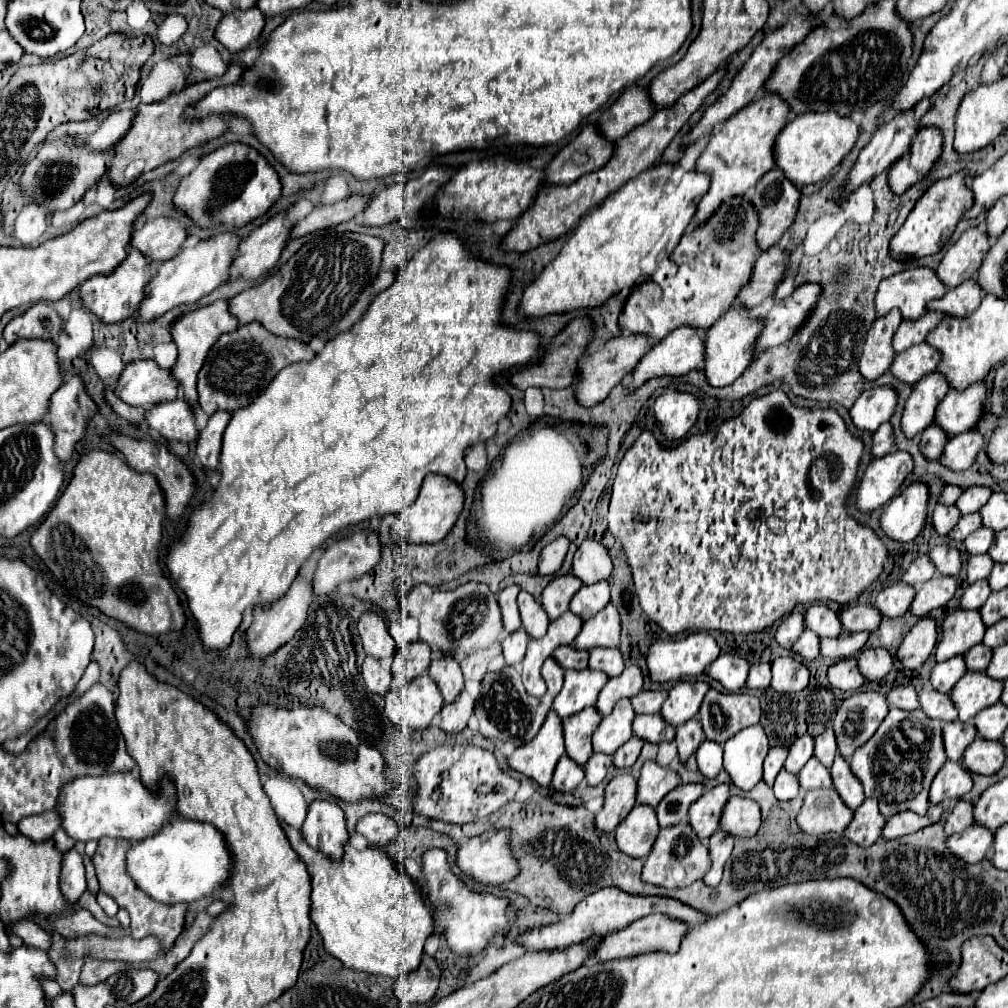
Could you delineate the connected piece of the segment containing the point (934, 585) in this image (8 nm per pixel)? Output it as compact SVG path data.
M934 575L930 581L926 581L914 595L914 601L910 605L910 613L916 617L926 617L934 609L944 607L956 591L956 579Z

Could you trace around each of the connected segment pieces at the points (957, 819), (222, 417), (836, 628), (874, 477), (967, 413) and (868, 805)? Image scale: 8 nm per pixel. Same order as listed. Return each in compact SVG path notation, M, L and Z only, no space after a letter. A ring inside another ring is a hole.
M958 801L956 807L952 809L952 813L950 813L948 819L946 819L944 833L950 837L952 833L964 831L964 829L970 827L972 823L974 823L974 817L972 817L972 805L966 803L966 801Z
M218 411L210 417L208 425L200 431L196 441L196 457L204 465L204 469L218 469L218 457L222 447L222 433L230 421L230 413Z
M812 605L804 613L806 629L812 629L820 637L838 637L842 631L838 615L826 605Z
M892 451L880 459L874 459L858 483L858 491L854 495L856 509L860 513L872 513L884 507L910 473L912 457L906 451Z
M982 381L964 391L948 391L948 395L936 407L934 425L938 425L948 437L974 429L982 415L984 399L986 385Z
M870 797L854 811L854 817L844 831L844 837L860 847L870 847L882 835L884 823L886 821L882 813L878 811L878 801Z

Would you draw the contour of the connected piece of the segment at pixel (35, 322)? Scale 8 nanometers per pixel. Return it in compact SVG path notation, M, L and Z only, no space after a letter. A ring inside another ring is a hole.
M46 303L32 305L24 315L14 317L6 329L4 339L12 345L18 339L50 339L58 341L62 329L62 317Z

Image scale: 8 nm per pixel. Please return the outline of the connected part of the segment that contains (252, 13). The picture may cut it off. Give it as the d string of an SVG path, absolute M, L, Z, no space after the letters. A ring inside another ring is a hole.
M252 7L246 11L232 11L220 19L214 37L230 53L236 53L254 43L260 37L262 27L264 27L264 15L260 13L260 9Z

